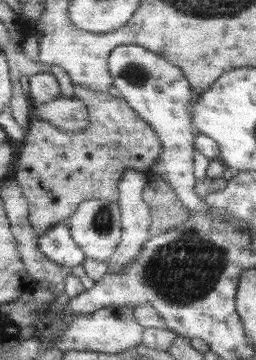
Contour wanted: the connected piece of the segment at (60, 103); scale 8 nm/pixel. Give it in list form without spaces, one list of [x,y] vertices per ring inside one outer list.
[[[60,95],[42,104],[41,108],[32,106],[32,118],[49,122],[64,132],[80,132],[89,125],[88,109],[77,97]]]

